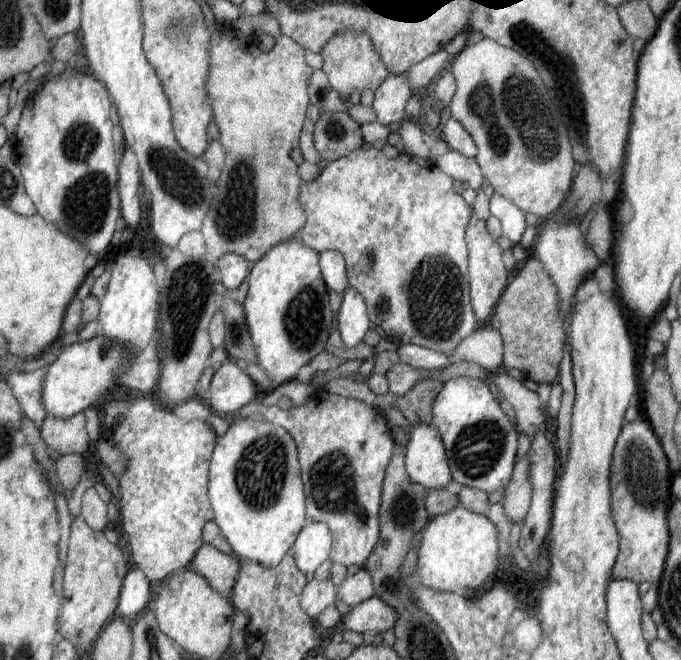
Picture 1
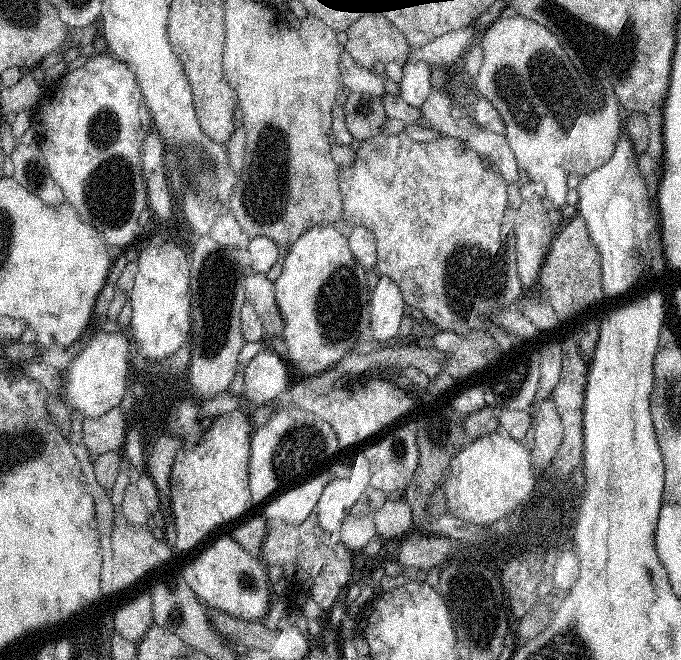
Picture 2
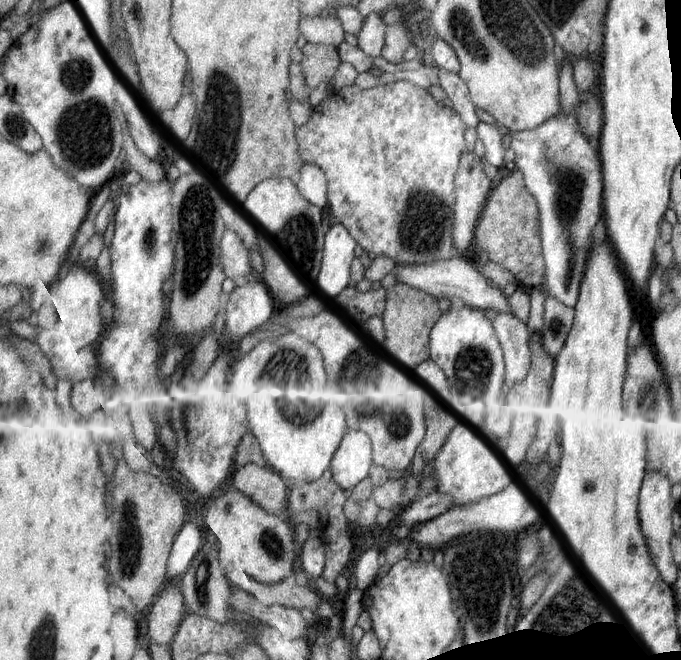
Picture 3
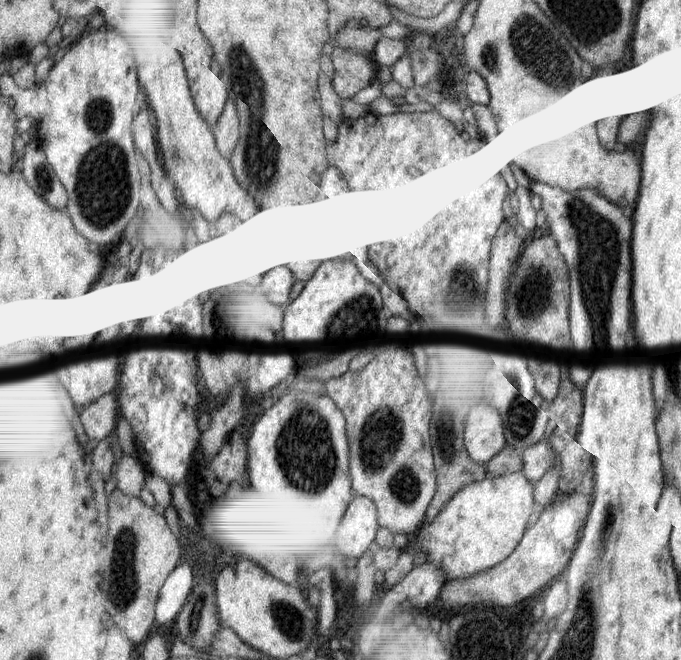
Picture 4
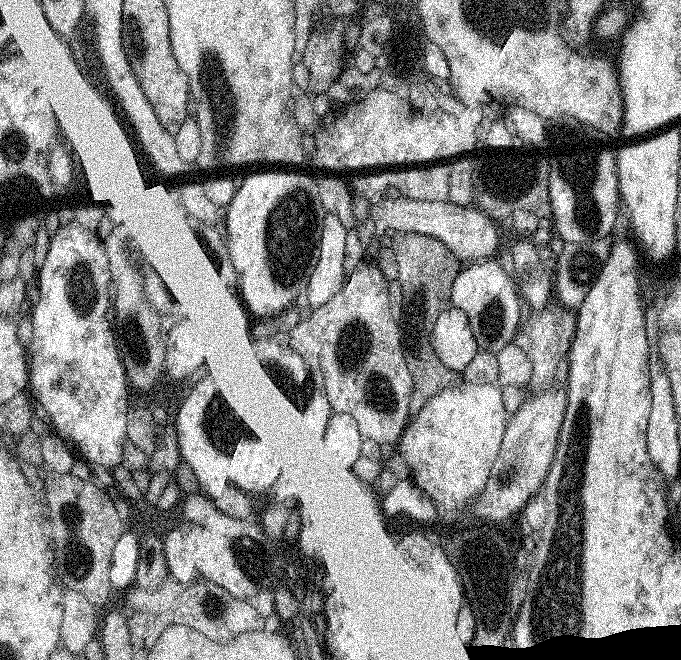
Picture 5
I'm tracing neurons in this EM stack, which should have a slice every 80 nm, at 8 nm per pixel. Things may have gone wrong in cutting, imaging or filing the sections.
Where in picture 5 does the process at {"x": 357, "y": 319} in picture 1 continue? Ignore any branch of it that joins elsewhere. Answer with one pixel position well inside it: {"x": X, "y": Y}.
{"x": 329, "y": 276}

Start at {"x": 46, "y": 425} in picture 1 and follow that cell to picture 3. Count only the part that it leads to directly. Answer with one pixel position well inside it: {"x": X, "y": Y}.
{"x": 87, "y": 395}

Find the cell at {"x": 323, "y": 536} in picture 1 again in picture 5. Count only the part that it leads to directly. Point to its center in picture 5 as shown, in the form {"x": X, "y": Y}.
{"x": 343, "y": 445}

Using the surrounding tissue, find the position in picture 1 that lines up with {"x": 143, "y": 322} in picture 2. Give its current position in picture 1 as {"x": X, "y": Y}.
{"x": 106, "y": 333}

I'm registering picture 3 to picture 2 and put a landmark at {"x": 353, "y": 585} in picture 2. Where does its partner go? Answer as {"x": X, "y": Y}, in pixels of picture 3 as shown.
{"x": 360, "y": 563}

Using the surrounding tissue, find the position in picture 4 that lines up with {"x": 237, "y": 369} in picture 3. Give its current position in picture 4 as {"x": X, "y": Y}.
{"x": 262, "y": 424}

